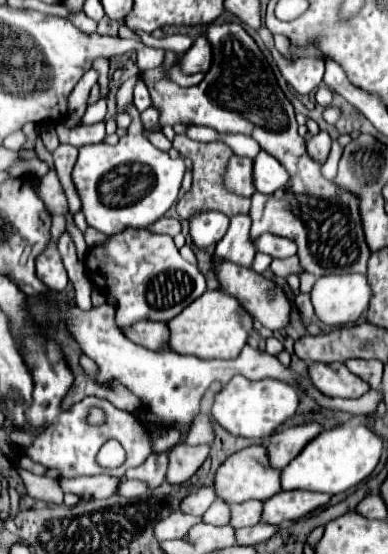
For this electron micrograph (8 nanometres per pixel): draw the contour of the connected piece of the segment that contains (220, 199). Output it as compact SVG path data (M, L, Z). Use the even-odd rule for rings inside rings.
M177 134L173 138L173 148L181 152L183 158L189 158L193 162L193 188L189 194L185 194L185 198L177 204L177 212L181 214L181 218L189 218L191 210L217 210L223 212L225 216L235 216L235 214L247 214L249 212L249 198L243 198L235 192L231 192L225 186L225 172L227 172L227 164L229 158L233 156L233 150L221 142L197 142L191 140L187 134Z

